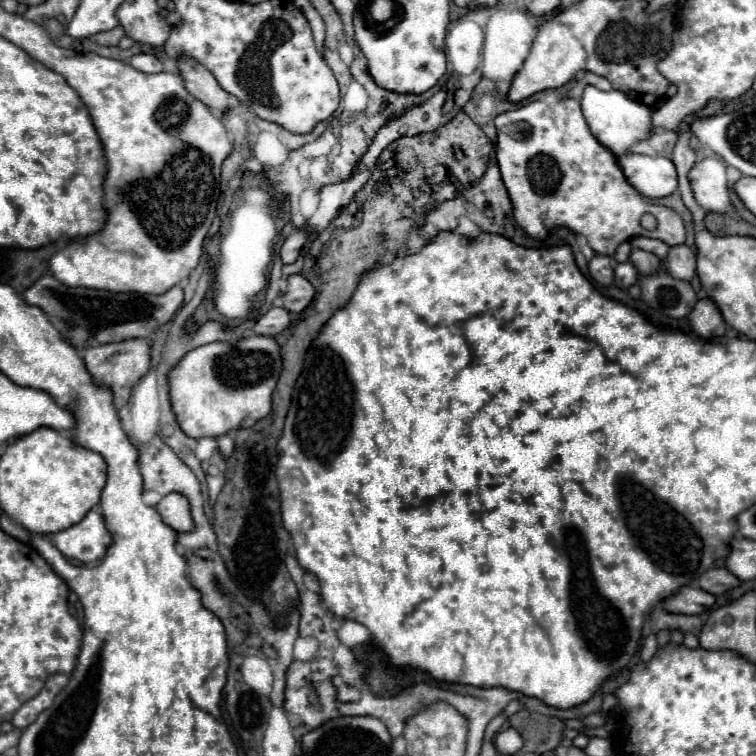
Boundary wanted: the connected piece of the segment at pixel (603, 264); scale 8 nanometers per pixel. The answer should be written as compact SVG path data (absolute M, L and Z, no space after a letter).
M594 255L594 259L588 263L588 273L590 277L602 285L602 287L608 287L612 285L612 279L614 279L614 269L610 265L610 257L602 257L602 255Z

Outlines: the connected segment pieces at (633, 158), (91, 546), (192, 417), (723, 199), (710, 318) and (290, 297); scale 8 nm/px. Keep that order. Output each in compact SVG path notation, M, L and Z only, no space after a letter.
M628 153L618 157L618 163L632 187L644 197L660 199L668 197L678 189L676 167L668 157L650 157Z
M92 509L80 523L52 535L52 543L68 559L76 559L80 563L94 563L104 557L110 535L106 531L102 513Z
M254 335L238 345L208 343L190 351L168 375L170 401L188 437L220 437L232 429L252 427L272 411L272 393L282 373L282 353L274 337Z
M714 155L702 159L692 167L688 177L696 201L708 213L734 215L734 205L730 201L730 189L726 185L728 179L726 179L726 169L722 159Z
M702 299L696 303L692 313L688 315L688 325L702 339L714 339L726 335L726 323L722 321L720 311L714 307L710 299Z
M292 275L288 279L288 291L282 295L284 297L284 309L292 313L302 313L308 303L312 303L316 295L316 289L304 275Z

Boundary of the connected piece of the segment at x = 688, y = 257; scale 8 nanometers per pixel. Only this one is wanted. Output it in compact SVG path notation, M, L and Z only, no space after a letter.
M686 245L670 247L670 253L666 257L664 267L674 279L690 281L696 275L696 255Z

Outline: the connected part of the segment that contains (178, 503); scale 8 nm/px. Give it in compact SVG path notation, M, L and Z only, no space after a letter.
M168 493L162 497L162 501L156 505L162 521L172 527L174 531L178 533L186 533L186 531L192 531L194 527L194 521L192 521L192 515L190 515L190 503L188 503L188 497L182 495L182 493Z

